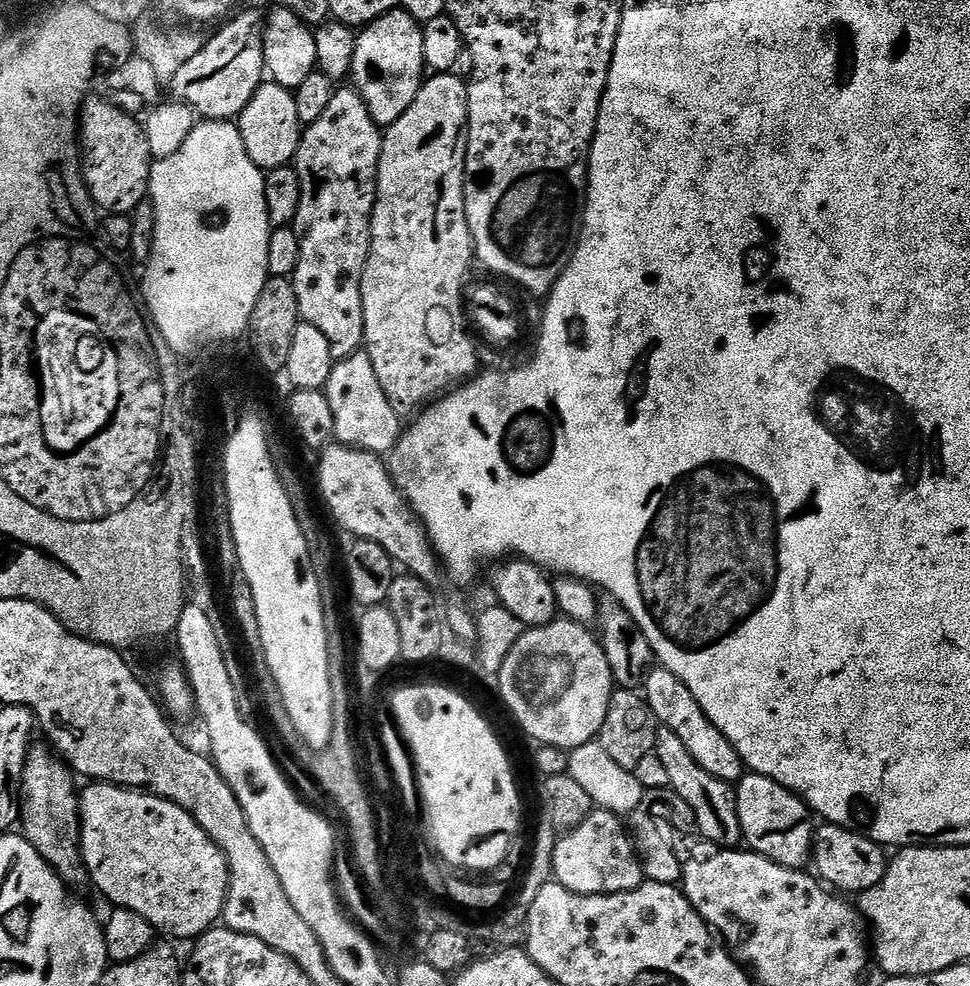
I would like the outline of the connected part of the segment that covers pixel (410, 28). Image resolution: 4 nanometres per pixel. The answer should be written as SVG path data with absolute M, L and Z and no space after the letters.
M393 10L363 25L356 37L350 80L362 102L366 102L366 110L370 110L370 118L374 118L376 124L387 126L398 122L398 118L410 110L410 102L414 102L425 79L421 21L415 20L409 12Z

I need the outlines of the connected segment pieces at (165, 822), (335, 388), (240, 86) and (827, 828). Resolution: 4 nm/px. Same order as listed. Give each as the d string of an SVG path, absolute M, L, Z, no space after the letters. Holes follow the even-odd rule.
M92 782L87 786L89 788L85 792L83 789L78 796L78 805L80 807L80 853L84 856L84 865L88 867L88 874L94 888L96 884L97 890L109 900L109 905L134 910L134 914L142 914L142 918L146 918L146 922L150 922L150 926L155 928L157 933L164 935L165 932L167 935L165 937L192 940L203 936L224 915L224 903L228 893L228 860L222 854L222 850L218 850L218 846L208 837L206 830L202 830L202 826L198 826L196 819L186 810L182 810L182 806L178 806L174 802L164 800L160 796L153 796L151 792L135 788L122 788L118 784Z
M361 350L337 361L325 384L324 393L334 415L334 436L339 443L377 454L392 451L392 447L400 440L402 416L390 398L386 398L386 390L382 390L382 382L378 374L374 374L367 351Z
M244 12L235 13L211 37L205 39L202 50L178 70L170 81L173 101L188 104L197 117L205 120L235 121L254 98L254 94L265 83L266 69L264 66L264 21L265 13ZM229 23L229 24L228 24ZM228 24L228 25L227 25Z
M824 822L815 829L810 860L813 865L816 863L815 875L825 885L844 894L859 894L870 890L870 886L878 886L888 872L890 860L887 855L884 857L884 852L881 845L875 844L863 832Z

